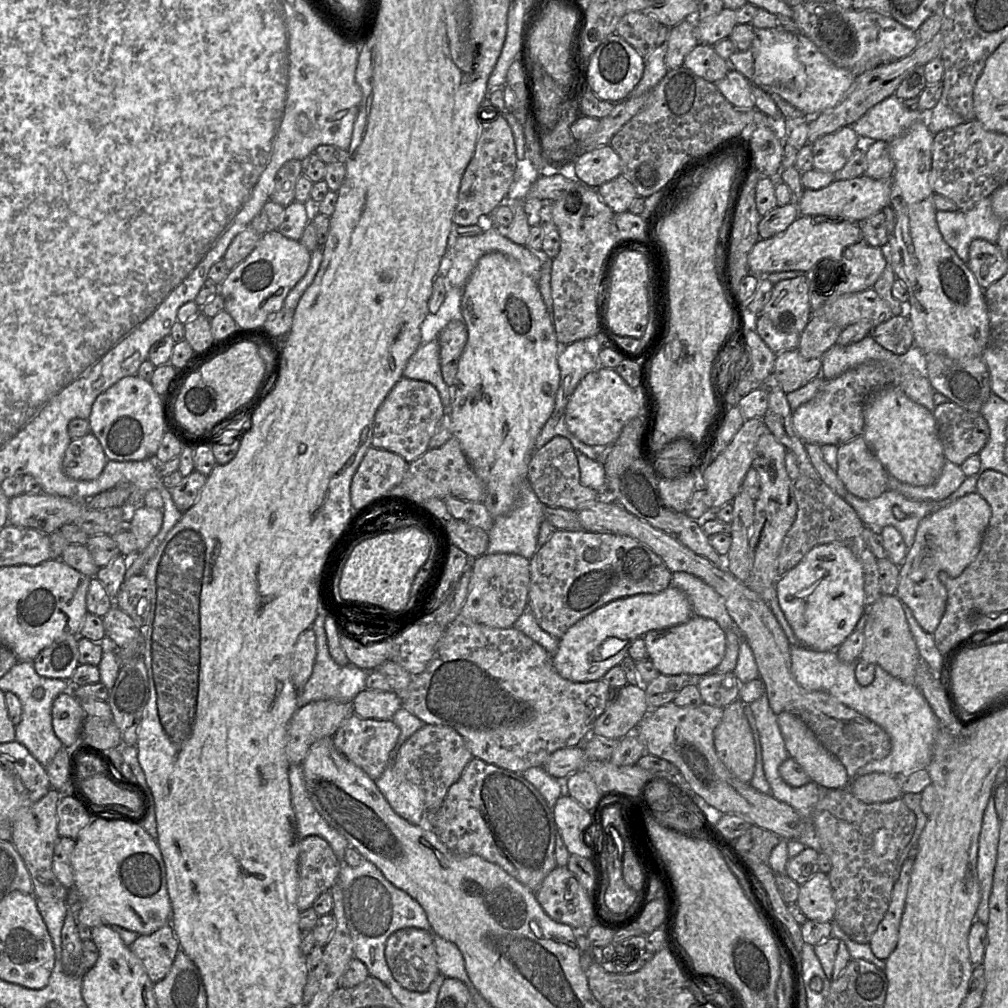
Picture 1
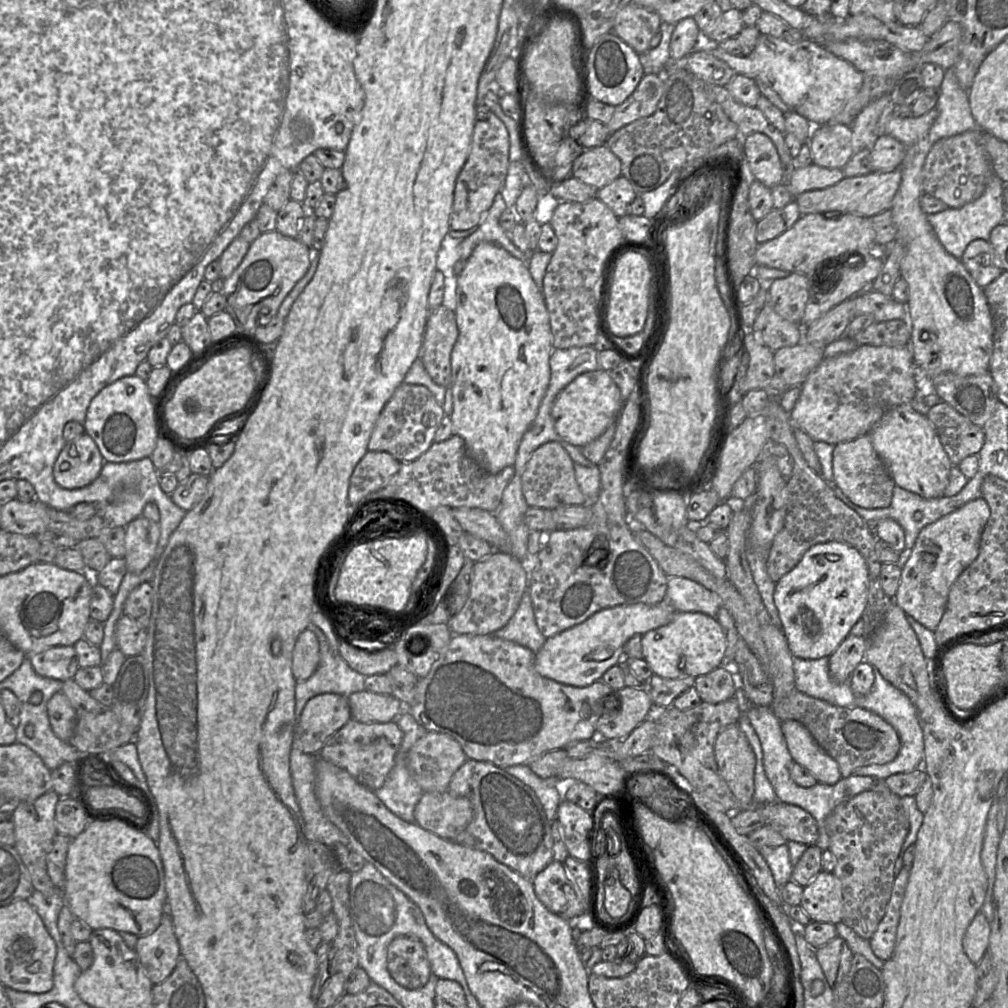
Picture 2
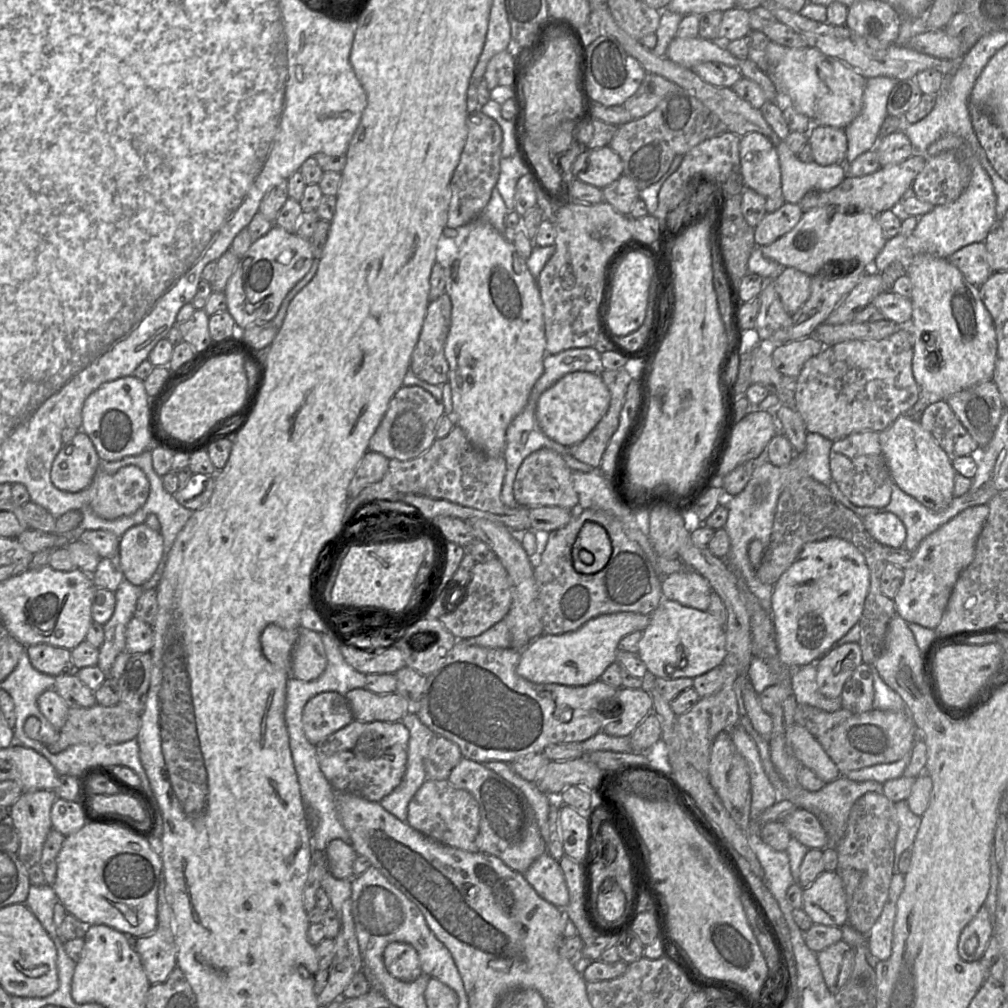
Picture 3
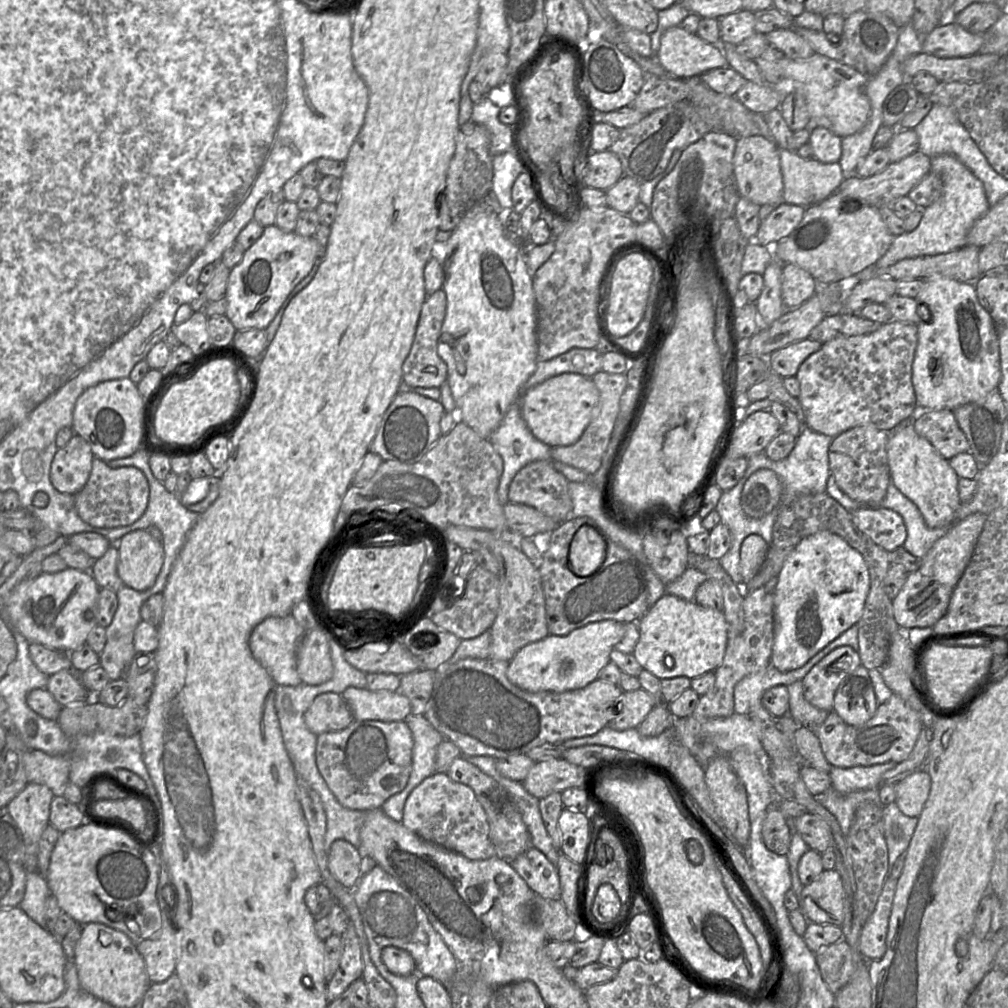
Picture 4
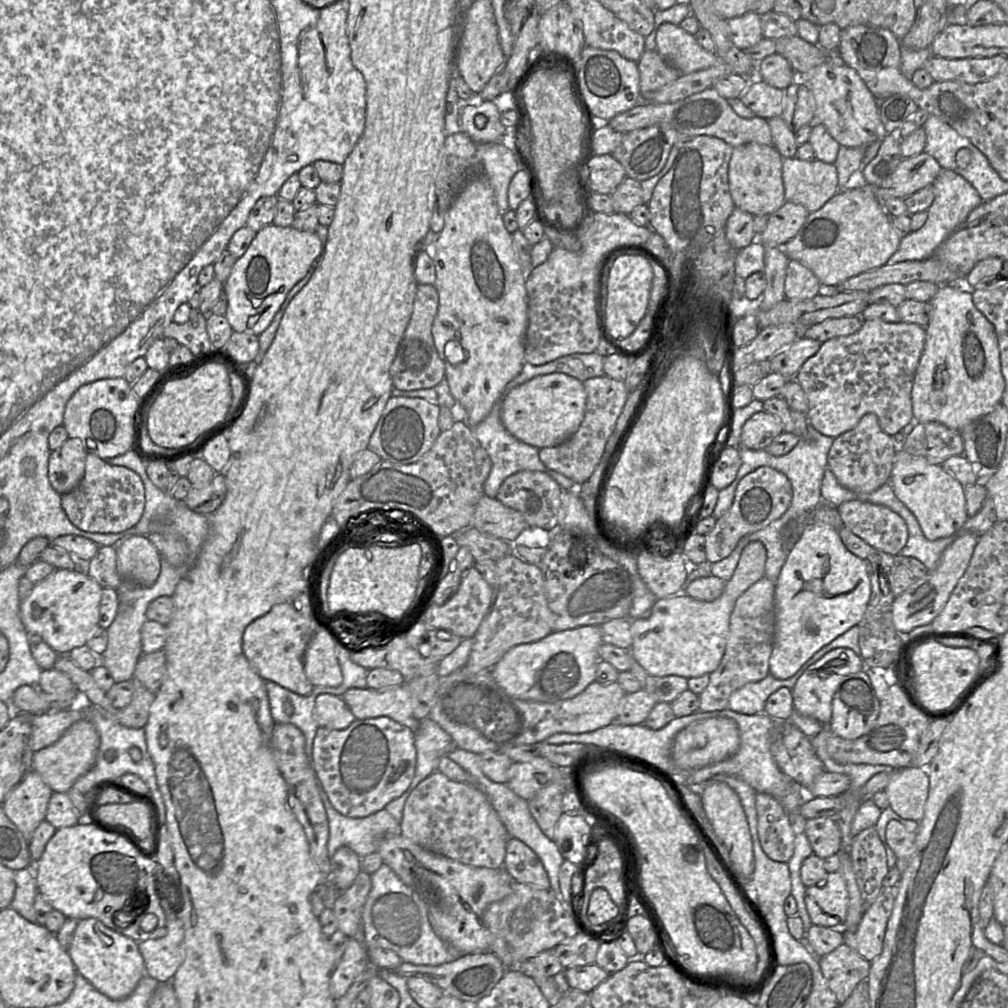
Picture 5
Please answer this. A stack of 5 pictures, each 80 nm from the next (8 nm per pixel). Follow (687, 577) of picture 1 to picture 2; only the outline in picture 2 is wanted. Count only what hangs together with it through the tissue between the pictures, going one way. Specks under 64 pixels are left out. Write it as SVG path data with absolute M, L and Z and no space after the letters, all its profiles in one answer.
M682 576L668 578L665 599L676 612L700 612L714 618L723 606L716 593Z

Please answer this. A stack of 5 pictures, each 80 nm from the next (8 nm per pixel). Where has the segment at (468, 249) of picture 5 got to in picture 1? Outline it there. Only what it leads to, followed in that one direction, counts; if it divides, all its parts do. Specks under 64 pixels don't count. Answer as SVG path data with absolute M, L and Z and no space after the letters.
M501 252L487 253L477 261L473 272L462 288L461 313L467 327L468 340L459 359L455 380L454 400L450 404L450 409L446 409L446 413L449 413L451 418L452 437L455 437L459 441L471 468L483 483L485 489L483 504L490 516L496 519L508 513L513 507L520 490L520 485L522 481L527 479L528 463L531 455L536 451L534 450L535 440L553 412L560 382L560 369L557 363L558 341L556 339L552 318L545 307L535 279L526 274L515 259Z

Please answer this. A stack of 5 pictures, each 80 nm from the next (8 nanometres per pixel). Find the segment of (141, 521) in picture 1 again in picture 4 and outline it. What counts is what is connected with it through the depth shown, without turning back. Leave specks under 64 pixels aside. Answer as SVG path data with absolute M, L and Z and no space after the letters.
M139 529L124 535L116 548L117 573L123 585L136 591L151 588L163 565L163 544L146 529Z

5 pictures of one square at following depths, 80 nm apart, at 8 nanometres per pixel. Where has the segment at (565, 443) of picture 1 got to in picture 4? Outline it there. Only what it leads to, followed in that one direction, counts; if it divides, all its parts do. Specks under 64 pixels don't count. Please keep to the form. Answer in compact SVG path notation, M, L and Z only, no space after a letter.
M533 461L520 469L513 478L509 487L509 502L533 507L559 524L570 517L573 509L568 484L567 478L551 465L551 461Z

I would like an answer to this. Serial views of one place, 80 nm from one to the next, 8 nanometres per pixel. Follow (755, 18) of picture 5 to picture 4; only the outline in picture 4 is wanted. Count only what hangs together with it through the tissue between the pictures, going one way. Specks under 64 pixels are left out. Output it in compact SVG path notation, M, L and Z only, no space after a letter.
M741 9L718 19L721 43L737 45L751 36L754 30L754 13Z

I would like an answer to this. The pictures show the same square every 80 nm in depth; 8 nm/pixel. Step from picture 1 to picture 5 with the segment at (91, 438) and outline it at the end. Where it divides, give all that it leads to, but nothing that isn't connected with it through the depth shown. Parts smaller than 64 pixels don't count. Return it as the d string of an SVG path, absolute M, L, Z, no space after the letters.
M68 438L61 447L50 452L48 479L60 495L72 491L80 483L85 473L86 456L77 438Z

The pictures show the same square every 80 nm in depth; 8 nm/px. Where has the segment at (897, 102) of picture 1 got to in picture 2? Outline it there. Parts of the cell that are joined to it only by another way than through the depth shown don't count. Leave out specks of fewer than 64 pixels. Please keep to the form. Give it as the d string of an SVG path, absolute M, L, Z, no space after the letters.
M890 101L882 111L878 121L877 135L889 135L896 138L906 147L911 146L924 138L935 119L938 111L934 107L919 117L896 117L892 114L894 104Z

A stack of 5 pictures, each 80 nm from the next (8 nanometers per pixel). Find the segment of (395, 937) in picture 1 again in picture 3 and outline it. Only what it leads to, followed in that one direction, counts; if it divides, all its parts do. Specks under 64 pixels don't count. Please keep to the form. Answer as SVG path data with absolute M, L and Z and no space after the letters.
M404 942L390 943L383 953L387 971L403 982L412 982L423 974L416 949Z

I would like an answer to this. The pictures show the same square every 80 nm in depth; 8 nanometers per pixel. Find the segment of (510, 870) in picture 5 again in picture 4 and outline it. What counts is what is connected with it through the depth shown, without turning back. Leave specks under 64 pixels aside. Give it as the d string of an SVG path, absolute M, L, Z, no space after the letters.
M531 847L510 862L514 870L536 894L545 899L559 899L558 868L538 849Z

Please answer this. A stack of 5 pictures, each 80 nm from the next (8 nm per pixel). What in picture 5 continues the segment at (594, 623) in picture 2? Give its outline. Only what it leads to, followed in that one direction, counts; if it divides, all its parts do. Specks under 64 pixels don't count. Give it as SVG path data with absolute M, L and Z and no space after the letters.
M583 626L553 631L541 640L517 645L496 663L491 674L497 684L511 697L541 703L571 699L595 681L599 664L599 647L603 643L601 627Z

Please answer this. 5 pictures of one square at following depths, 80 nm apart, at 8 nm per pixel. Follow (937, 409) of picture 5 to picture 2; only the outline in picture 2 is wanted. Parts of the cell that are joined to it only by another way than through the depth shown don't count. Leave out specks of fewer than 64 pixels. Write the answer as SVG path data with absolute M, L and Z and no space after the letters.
M928 134L906 148L901 162L901 183L890 211L897 228L896 237L903 238L906 253L900 273L909 287L907 313L912 324L910 337L914 365L933 379L942 372L960 376L989 371L993 349L993 321L983 289L979 287L960 260L950 255L938 240L927 214L920 207L922 169L931 145Z

